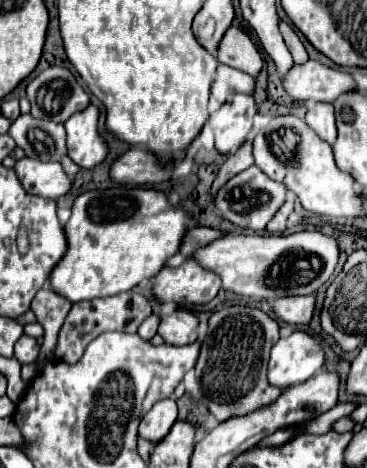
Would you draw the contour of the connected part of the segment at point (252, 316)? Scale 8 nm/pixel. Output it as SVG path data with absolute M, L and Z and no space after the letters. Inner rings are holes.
M228 306L210 316L206 336L200 344L200 356L196 360L196 378L200 388L198 398L218 422L264 408L284 392L282 388L270 386L266 376L270 348L278 338L280 324L258 308Z

